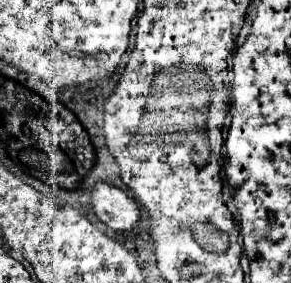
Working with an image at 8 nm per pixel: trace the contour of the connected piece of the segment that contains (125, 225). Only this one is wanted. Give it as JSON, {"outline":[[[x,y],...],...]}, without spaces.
{"outline":[[[107,183],[91,187],[91,207],[97,219],[113,231],[129,231],[139,221],[137,203],[125,191]]]}

